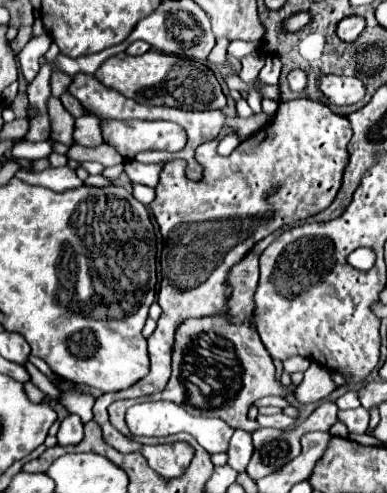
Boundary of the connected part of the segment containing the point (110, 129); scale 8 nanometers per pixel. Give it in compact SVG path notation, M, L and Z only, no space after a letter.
M101 120L99 124L105 144L113 146L127 160L133 160L135 154L145 150L179 152L187 144L187 134L183 134L183 128L167 120Z

